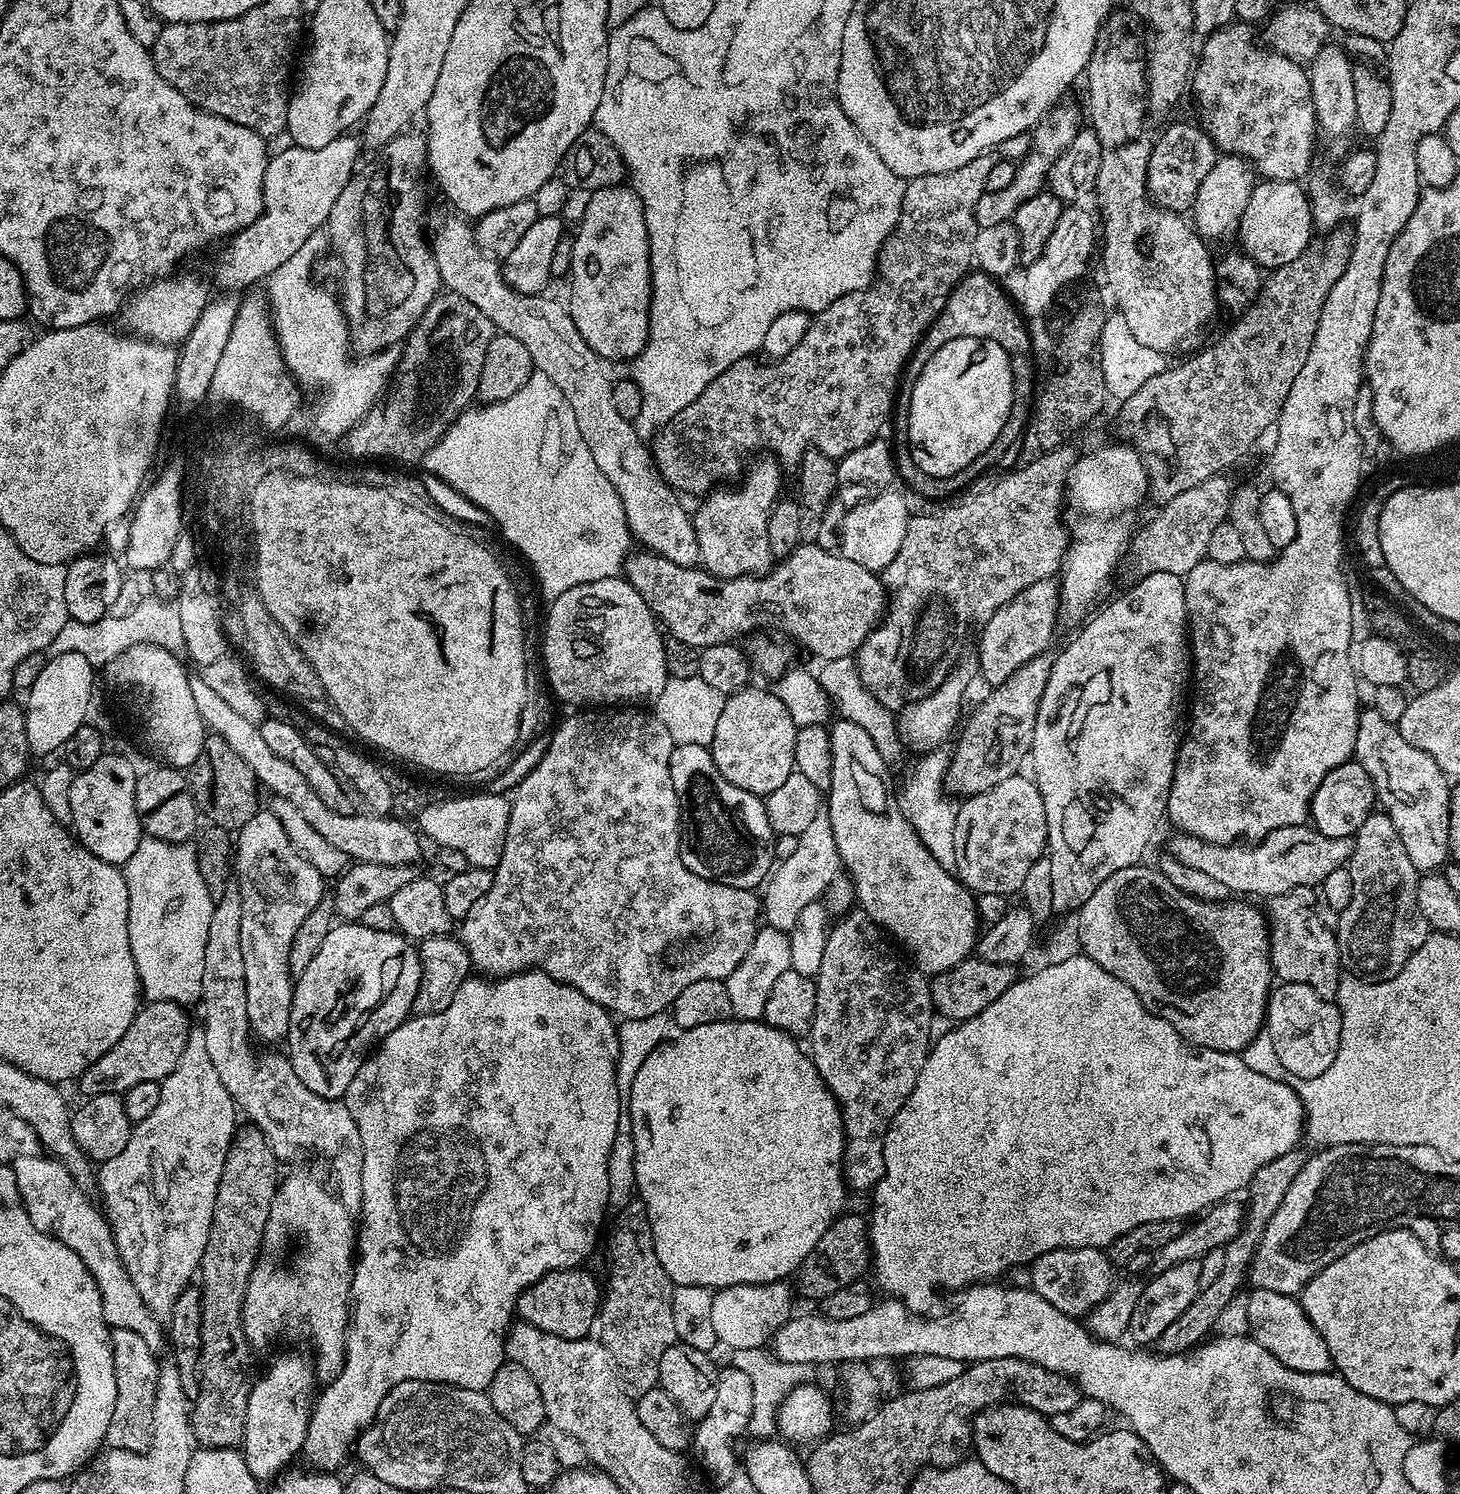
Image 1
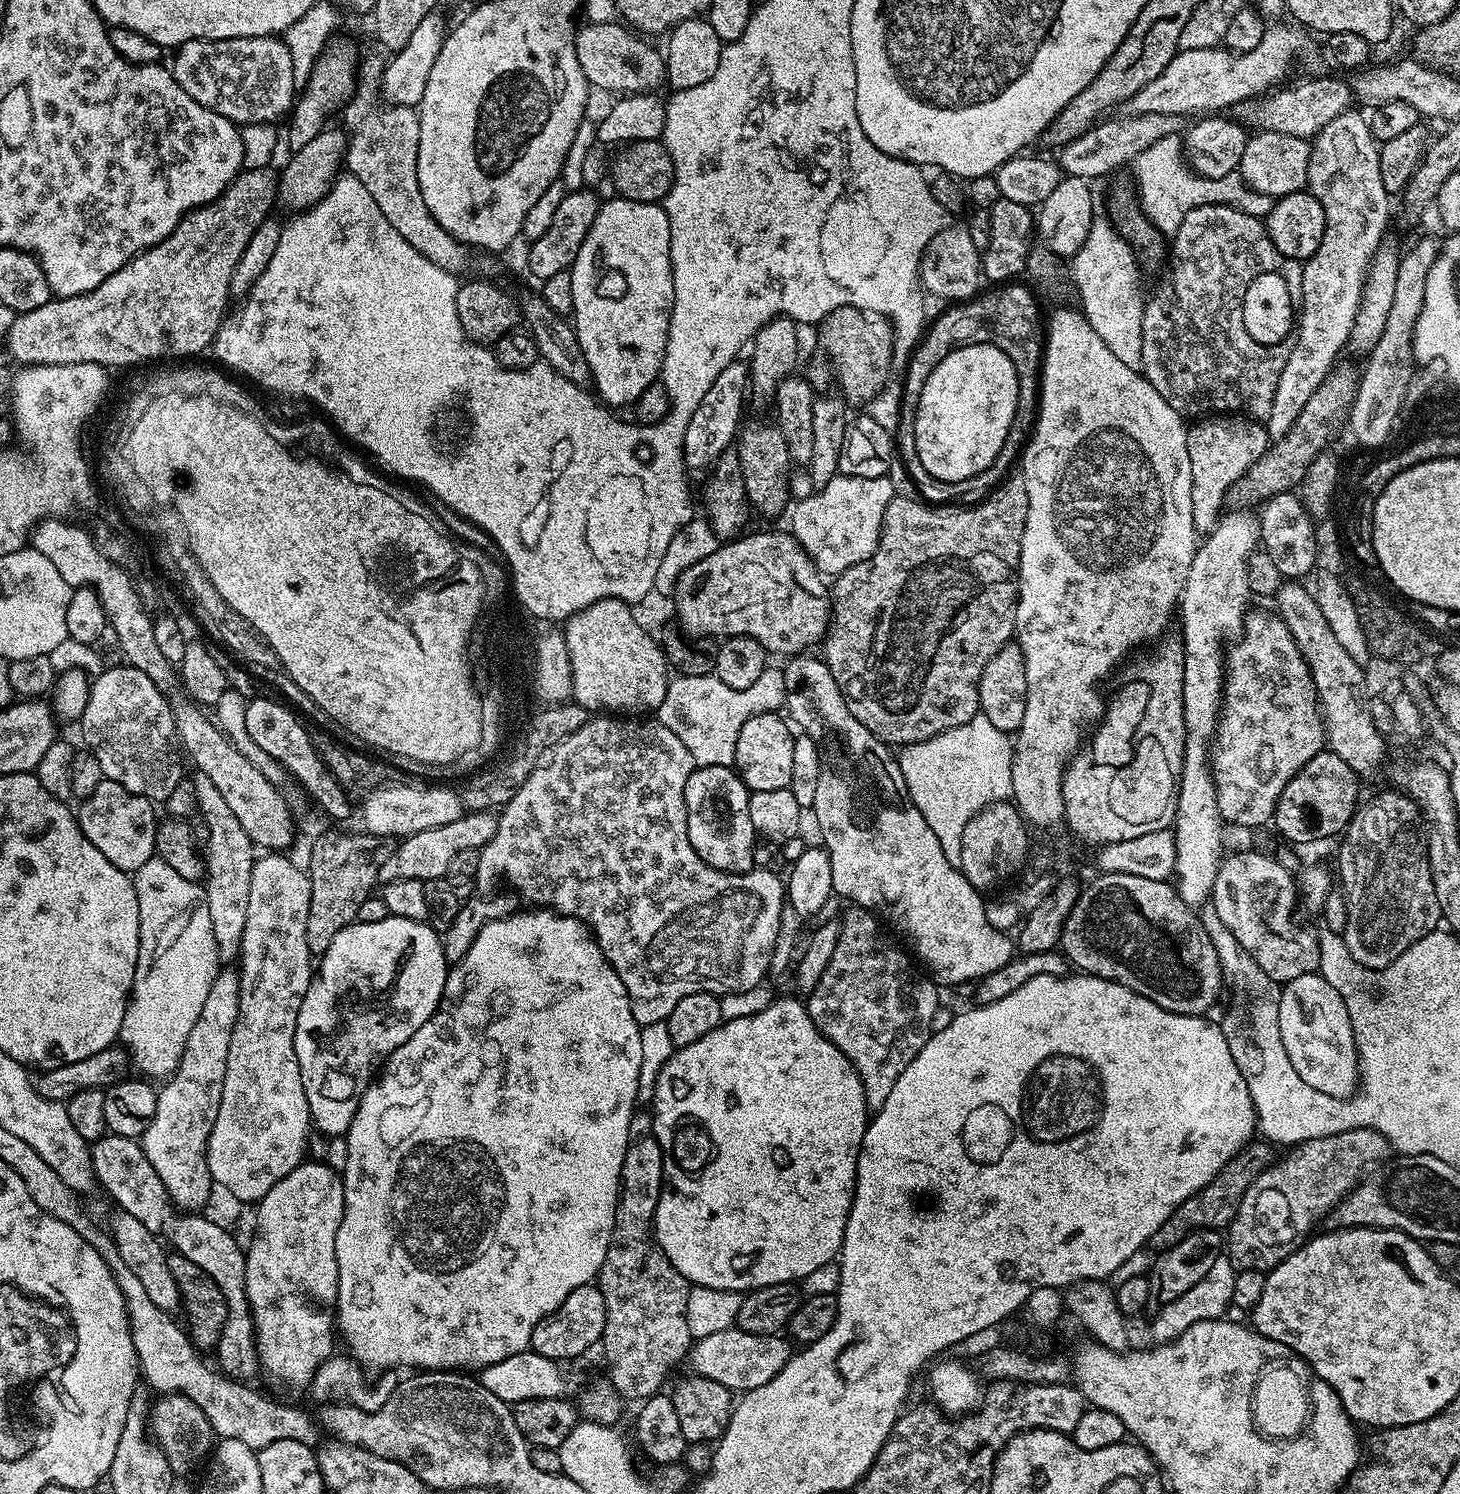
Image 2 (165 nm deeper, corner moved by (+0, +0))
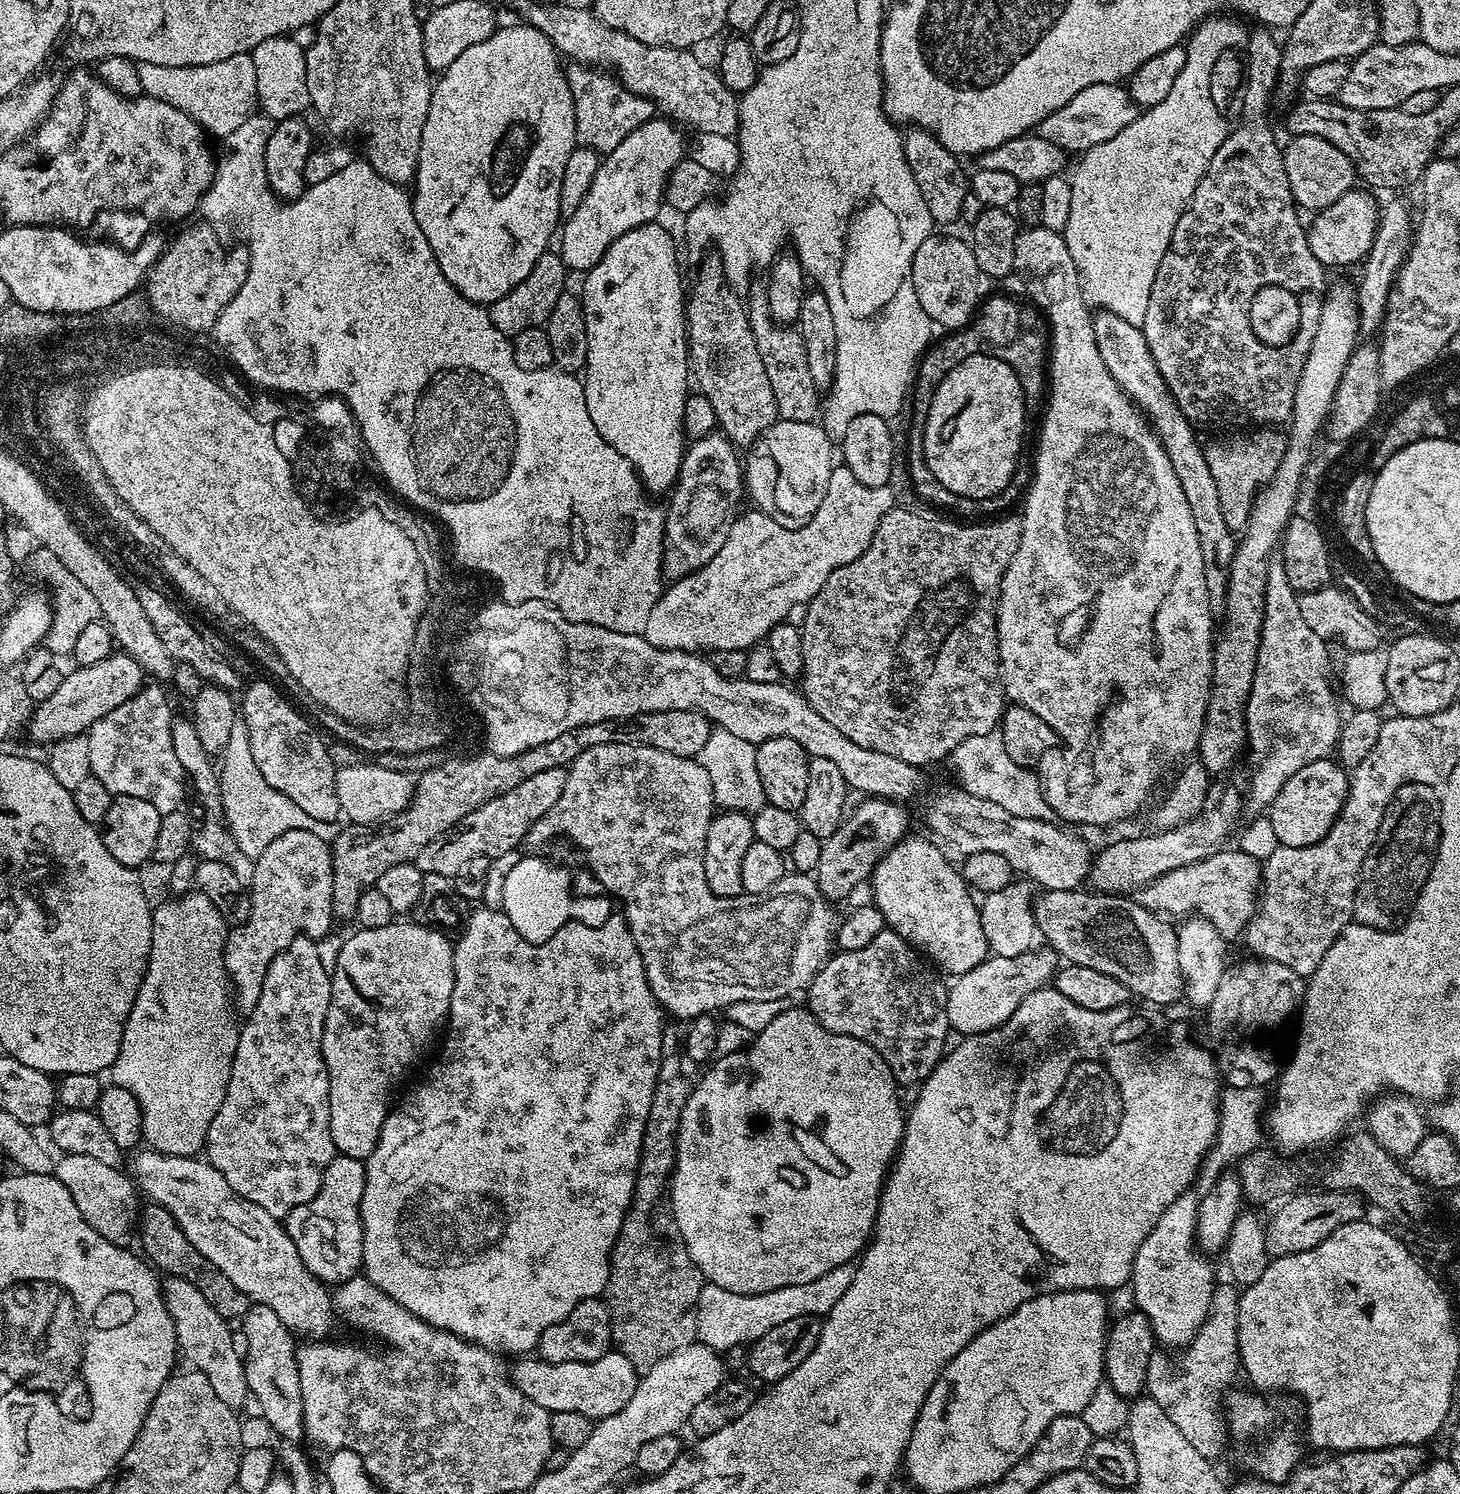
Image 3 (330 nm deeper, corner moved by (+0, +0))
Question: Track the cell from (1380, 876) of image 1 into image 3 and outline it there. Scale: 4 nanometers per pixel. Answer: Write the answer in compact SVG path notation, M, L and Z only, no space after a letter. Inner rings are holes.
M1403 784L1396 795L1387 801L1376 825L1376 839L1368 845L1360 874L1356 882L1356 892L1352 896L1351 919L1356 924L1365 924L1371 928L1388 928L1395 916L1403 917L1411 909L1415 899L1432 869L1436 854L1436 845L1440 843L1440 810L1438 796L1431 784Z

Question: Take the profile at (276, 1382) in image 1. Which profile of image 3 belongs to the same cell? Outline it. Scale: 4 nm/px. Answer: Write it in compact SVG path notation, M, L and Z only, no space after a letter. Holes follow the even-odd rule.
M339 1154L333 1156L332 1161L324 1169L322 1183L315 1196L309 1198L306 1203L291 1208L286 1217L288 1237L294 1242L306 1270L310 1270L312 1276L328 1286L338 1286L345 1280L351 1280L361 1271L364 1262L364 1255L362 1254L364 1231L360 1222L360 1198L364 1189L364 1165L365 1161L363 1160L355 1160Z

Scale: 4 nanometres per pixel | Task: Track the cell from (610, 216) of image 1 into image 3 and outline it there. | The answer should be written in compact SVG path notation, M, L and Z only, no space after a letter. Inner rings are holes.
M642 224L618 237L600 261L588 269L582 291L588 343L588 363L582 369L586 410L604 441L631 461L649 493L667 493L676 483L686 451L684 407L690 395L686 288L680 285L676 244L658 225Z

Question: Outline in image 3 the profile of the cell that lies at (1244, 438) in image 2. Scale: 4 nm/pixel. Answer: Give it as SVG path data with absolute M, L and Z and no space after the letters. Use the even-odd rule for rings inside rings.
M1252 428L1225 435L1204 450L1205 460L1216 484L1225 524L1233 532L1243 531L1251 502L1260 486L1272 479L1282 459L1281 435L1272 428Z

